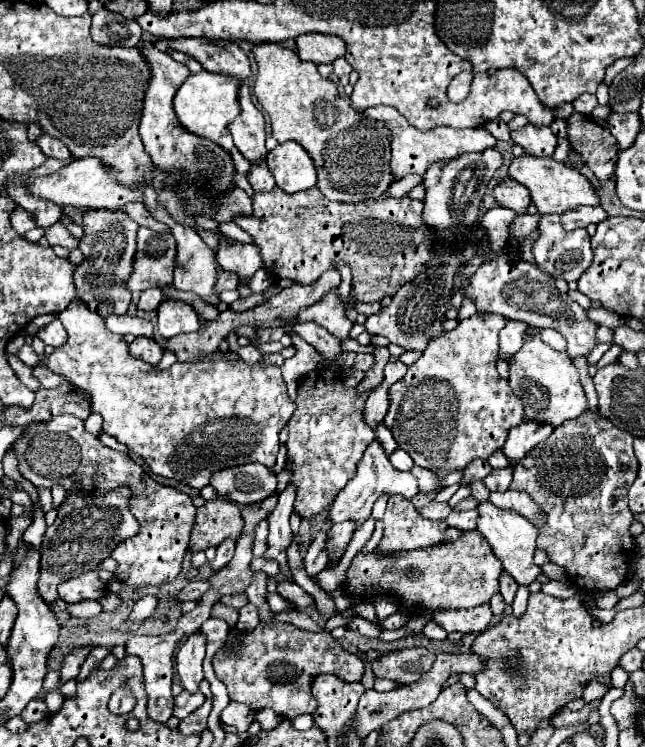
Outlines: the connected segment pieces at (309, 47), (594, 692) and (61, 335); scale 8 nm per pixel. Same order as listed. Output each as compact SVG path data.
M310 32L296 38L296 50L300 60L310 60L314 64L332 64L336 58L344 56L346 44L340 38Z
M590 682L586 688L584 688L584 694L582 694L582 698L586 700L586 702L590 702L590 700L594 700L594 698L602 698L604 694L606 694L606 682L602 684L602 682Z
M54 320L54 322L46 324L46 326L42 326L36 336L38 336L44 344L50 344L50 346L56 348L56 346L62 346L62 344L64 344L66 330L64 330L64 326L62 326L60 320Z

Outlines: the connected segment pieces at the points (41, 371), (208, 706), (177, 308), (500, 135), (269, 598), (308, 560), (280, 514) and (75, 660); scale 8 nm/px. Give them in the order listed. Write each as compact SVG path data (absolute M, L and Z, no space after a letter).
M34 366L34 376L40 380L44 388L58 388L62 382L68 382L64 376L54 374L48 368L40 368L40 366Z
M206 698L206 702L194 710L192 714L188 714L182 722L180 722L180 730L206 730L206 720L208 720L208 714L212 710L212 698Z
M164 300L158 306L158 334L164 340L182 332L196 332L198 328L198 314L190 304L180 300Z
M500 118L488 122L484 128L486 128L488 132L492 132L496 140L510 140L510 128L508 128L508 124L502 122Z
M266 594L266 604L270 606L270 610L276 614L276 612L284 612L284 610L288 610L288 606L284 606L284 598L280 596L280 594Z
M326 520L322 530L314 536L314 540L310 542L306 554L304 554L304 568L308 572L308 576L314 576L318 572L322 572L328 566L328 550L326 550L326 540L328 540L328 530L332 528L332 522Z
M286 486L286 490L280 492L278 504L268 516L270 534L268 534L268 552L264 554L264 558L276 558L292 542L292 530L290 530L288 518L292 514L294 498L296 498L294 486Z
M86 646L86 648L80 648L80 650L76 650L76 652L72 652L70 656L64 658L64 662L62 662L62 670L60 670L60 678L62 678L62 682L72 680L72 678L78 676L78 670L80 670L80 666L82 666L82 662L86 660L86 656L88 656L90 650L92 650L92 646Z

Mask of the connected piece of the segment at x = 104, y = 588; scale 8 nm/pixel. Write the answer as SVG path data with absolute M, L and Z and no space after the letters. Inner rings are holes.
M86 572L78 578L66 580L58 586L58 596L64 602L82 602L82 600L100 600L108 592L108 582L100 580L96 572Z

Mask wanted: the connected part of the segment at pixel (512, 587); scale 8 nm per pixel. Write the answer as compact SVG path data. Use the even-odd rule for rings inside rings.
M502 572L502 574L500 574L500 594L504 596L504 602L506 602L506 604L512 604L514 594L516 594L516 588L518 588L518 584L514 582L514 578L512 578L510 574Z

